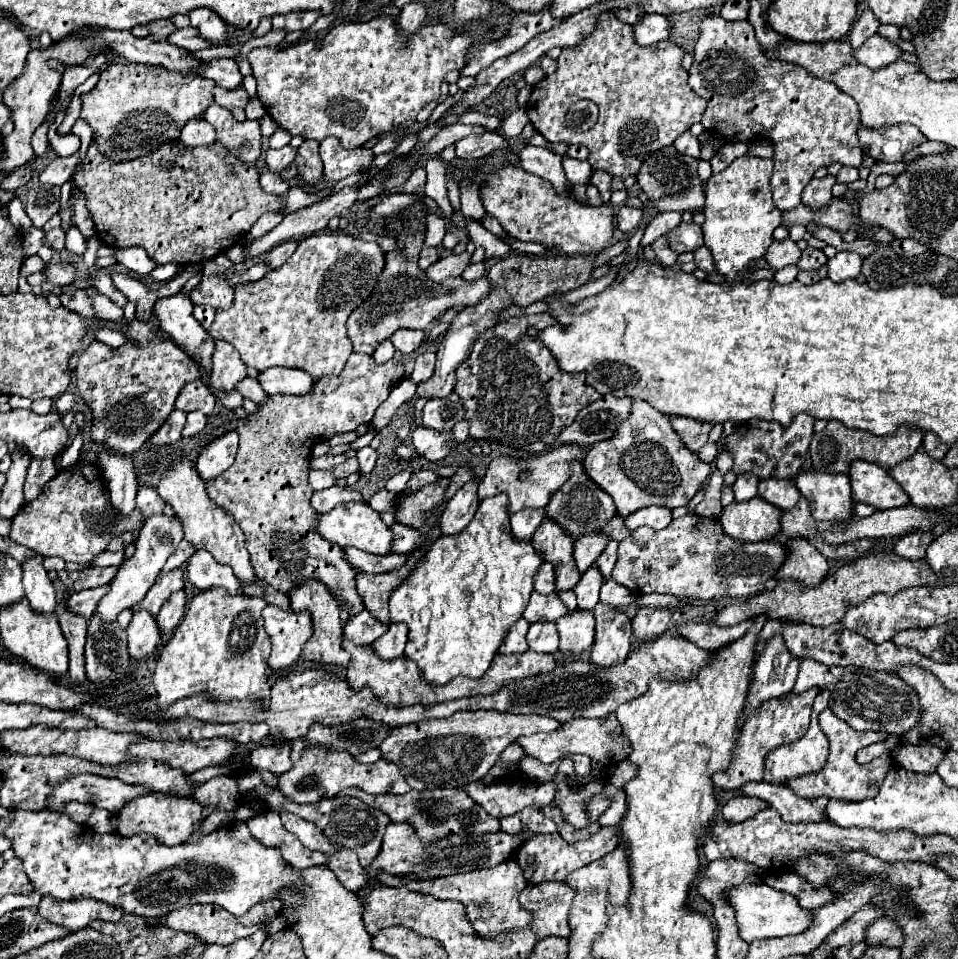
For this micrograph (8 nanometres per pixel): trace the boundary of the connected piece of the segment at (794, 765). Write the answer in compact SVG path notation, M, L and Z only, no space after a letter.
M823 689L815 703L813 703L813 713L811 713L811 725L809 725L809 731L795 743L791 745L783 745L783 747L777 747L773 749L767 757L765 757L765 781L767 783L775 783L775 785L785 785L787 781L791 781L791 777L803 777L803 775L809 775L809 773L819 773L819 769L823 769L825 761L827 761L827 753L829 753L829 741L827 737L821 733L819 729L819 713L827 707L829 703L829 693Z

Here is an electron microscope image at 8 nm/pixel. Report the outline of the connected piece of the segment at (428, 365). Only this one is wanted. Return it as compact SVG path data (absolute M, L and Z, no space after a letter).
M433 351L417 355L415 365L413 365L413 373L411 373L413 383L419 383L419 381L425 381L427 377L431 377L433 375L433 367L435 367L435 353Z

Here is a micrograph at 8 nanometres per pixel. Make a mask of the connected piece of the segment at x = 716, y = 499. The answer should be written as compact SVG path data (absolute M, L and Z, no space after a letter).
M715 469L711 473L711 479L705 487L705 497L703 501L695 507L695 515L703 517L719 517L723 507L721 507L721 485L723 485L723 475Z

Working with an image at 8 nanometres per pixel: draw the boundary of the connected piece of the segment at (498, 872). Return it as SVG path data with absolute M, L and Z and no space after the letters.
M515 859L503 861L501 865L495 865L489 869L475 869L463 875L447 875L447 877L439 877L427 883L409 883L405 879L399 879L387 873L379 873L377 877L383 885L389 885L389 887L407 885L407 889L411 891L431 895L437 899L457 899L459 903L465 905L465 911L467 911L467 917L473 929L483 937L493 937L501 933L505 927L527 927L531 923L531 913L527 913L517 901L519 893L527 887L527 881Z

